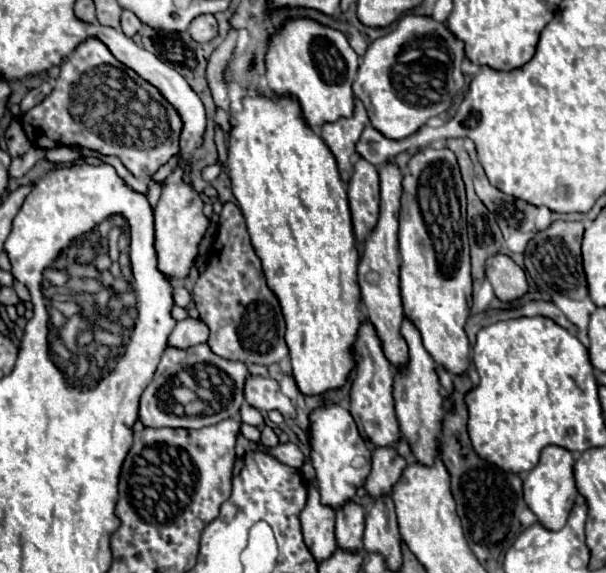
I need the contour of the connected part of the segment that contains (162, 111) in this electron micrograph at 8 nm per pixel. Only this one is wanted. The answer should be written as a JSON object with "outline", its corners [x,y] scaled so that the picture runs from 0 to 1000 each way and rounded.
{"outline":[[[157,65],[137,72],[101,110],[101,131],[94,134],[84,166],[78,166],[64,183],[45,194],[35,204],[35,218],[45,243],[64,260],[130,253],[167,271],[190,271],[229,312],[249,309],[266,288],[272,288],[285,271],[295,267],[295,236],[302,229],[302,211],[292,190],[266,166],[266,159],[246,141],[233,138],[219,120],[196,110],[183,96],[183,89]]]}

